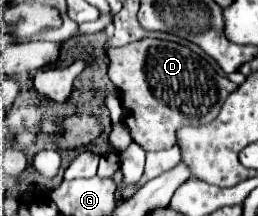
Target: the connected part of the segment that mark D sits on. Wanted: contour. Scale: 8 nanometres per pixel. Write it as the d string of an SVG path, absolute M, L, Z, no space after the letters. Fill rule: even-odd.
M144 38L138 42L126 44L122 48L108 45L106 50L110 58L108 78L120 90L120 98L122 98L122 122L128 126L132 140L144 150L168 150L176 144L176 128L202 126L212 122L218 116L226 96L236 88L236 84L230 82L224 76L224 72L214 66L210 58L190 50L190 46Z

